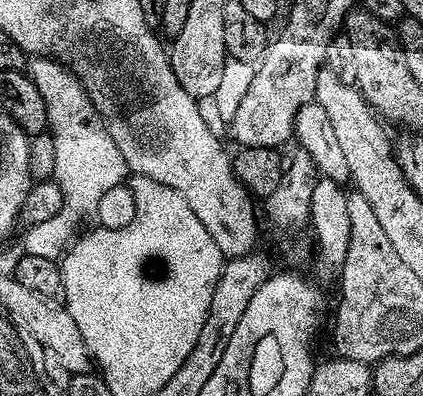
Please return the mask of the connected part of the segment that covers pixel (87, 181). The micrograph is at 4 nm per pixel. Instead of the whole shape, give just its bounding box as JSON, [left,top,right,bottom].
[23,58,129,260]

